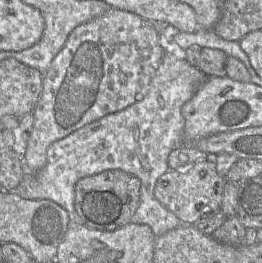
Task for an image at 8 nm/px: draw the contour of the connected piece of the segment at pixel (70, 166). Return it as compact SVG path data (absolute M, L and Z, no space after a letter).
M165 52L161 64L144 93L125 109L108 114L84 127L72 132L68 136L52 143L47 150L46 165L38 172L30 172L23 164L24 177L16 192L26 199L48 199L65 209L72 221L76 214L74 208L75 184L81 178L103 172L105 170L120 169L138 177L141 182L140 203L131 218L135 224L148 225L156 237L162 236L170 230L182 225L180 219L166 209L155 197L154 190L158 178L170 168L168 156L176 148L183 146L185 121L182 115L183 105L196 93L198 87L205 80L206 75L186 59L178 59Z

